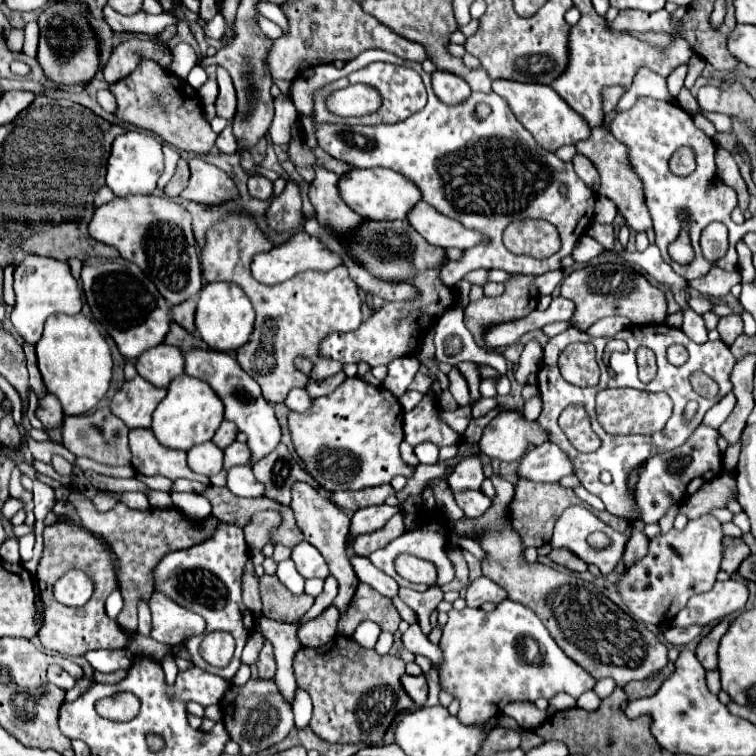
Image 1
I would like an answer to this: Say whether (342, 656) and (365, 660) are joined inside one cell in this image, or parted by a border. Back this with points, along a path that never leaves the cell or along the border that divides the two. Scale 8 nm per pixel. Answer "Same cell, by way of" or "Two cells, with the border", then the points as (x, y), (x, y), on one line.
Same cell, by way of (352, 666)

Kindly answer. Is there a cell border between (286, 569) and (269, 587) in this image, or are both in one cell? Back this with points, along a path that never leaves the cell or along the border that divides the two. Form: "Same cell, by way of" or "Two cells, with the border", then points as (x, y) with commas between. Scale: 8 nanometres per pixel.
Two cells, with the border (275, 576), (290, 593), (303, 595), (305, 592)

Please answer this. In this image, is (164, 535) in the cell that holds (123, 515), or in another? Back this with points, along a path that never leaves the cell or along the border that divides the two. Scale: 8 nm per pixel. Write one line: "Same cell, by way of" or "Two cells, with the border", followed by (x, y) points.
Same cell, by way of (139, 538)

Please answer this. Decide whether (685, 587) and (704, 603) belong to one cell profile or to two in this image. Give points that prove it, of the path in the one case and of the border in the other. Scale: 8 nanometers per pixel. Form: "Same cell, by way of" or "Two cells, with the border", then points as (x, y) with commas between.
Two cells, with the border (670, 626), (674, 617), (683, 608), (686, 608), (688, 601), (694, 595), (710, 591), (717, 581)

